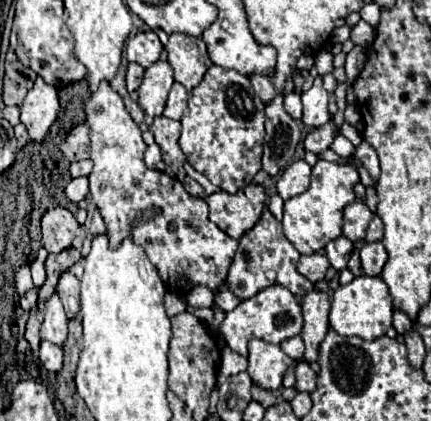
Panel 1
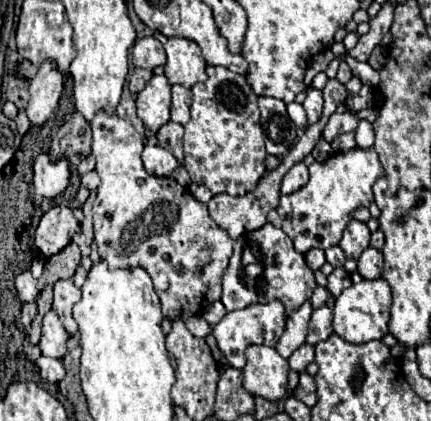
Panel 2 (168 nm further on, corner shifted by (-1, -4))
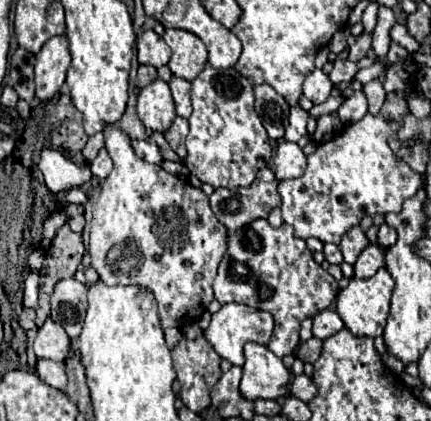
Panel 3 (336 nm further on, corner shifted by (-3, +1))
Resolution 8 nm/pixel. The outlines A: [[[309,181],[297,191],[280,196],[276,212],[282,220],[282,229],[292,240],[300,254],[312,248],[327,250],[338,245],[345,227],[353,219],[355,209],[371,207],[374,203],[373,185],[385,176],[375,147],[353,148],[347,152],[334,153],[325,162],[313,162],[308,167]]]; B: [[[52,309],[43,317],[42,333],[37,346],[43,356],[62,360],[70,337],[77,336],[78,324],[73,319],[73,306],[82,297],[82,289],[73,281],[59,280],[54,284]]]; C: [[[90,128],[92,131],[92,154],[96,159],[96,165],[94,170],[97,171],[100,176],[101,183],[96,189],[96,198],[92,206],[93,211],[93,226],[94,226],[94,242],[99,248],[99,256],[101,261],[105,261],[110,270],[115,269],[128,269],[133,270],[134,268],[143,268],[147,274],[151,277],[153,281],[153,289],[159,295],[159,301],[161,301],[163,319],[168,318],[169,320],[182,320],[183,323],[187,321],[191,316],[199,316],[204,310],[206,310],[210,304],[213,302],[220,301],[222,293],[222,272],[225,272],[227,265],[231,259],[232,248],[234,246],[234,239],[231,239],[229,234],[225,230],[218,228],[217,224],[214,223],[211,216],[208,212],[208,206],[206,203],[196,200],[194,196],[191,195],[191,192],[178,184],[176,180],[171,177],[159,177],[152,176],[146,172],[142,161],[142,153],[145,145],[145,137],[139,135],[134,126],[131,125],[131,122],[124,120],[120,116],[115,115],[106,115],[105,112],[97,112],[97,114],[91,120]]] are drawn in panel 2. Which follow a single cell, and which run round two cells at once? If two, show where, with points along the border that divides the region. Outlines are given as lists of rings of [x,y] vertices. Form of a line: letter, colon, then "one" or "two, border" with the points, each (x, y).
A: one
B: two, border (51, 309), (55, 312), (64, 330), (70, 336)
C: one

